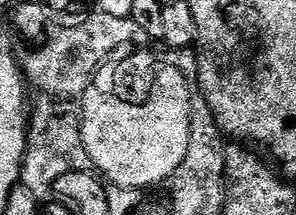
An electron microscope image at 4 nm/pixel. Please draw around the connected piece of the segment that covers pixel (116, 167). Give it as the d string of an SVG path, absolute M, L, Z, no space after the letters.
M129 51L114 52L91 77L81 111L81 141L90 165L110 185L126 190L148 190L164 182L183 162L189 145L195 96L189 93L190 81L178 65L166 64L160 55Z

